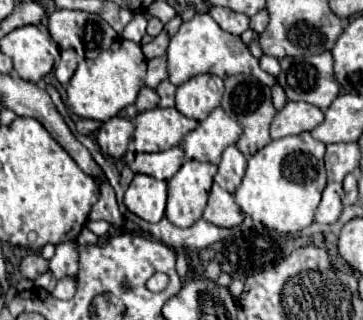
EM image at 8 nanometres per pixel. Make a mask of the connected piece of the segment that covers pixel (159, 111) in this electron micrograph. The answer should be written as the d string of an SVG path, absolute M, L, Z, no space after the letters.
M151 108L141 112L135 118L135 134L133 134L133 146L137 152L161 152L169 150L173 146L179 146L183 136L197 128L197 120L183 116L177 108Z

